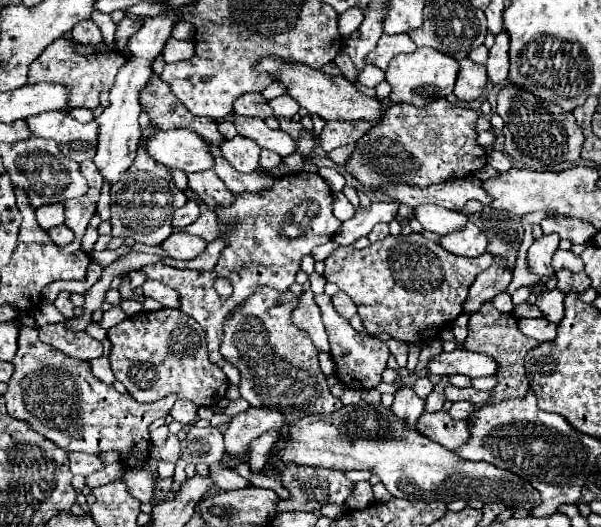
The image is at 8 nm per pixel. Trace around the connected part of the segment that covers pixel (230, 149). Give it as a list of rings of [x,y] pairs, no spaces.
[[[241,135],[225,141],[221,145],[221,155],[223,159],[237,171],[251,173],[259,169],[259,153],[261,147],[253,139],[245,139]]]

